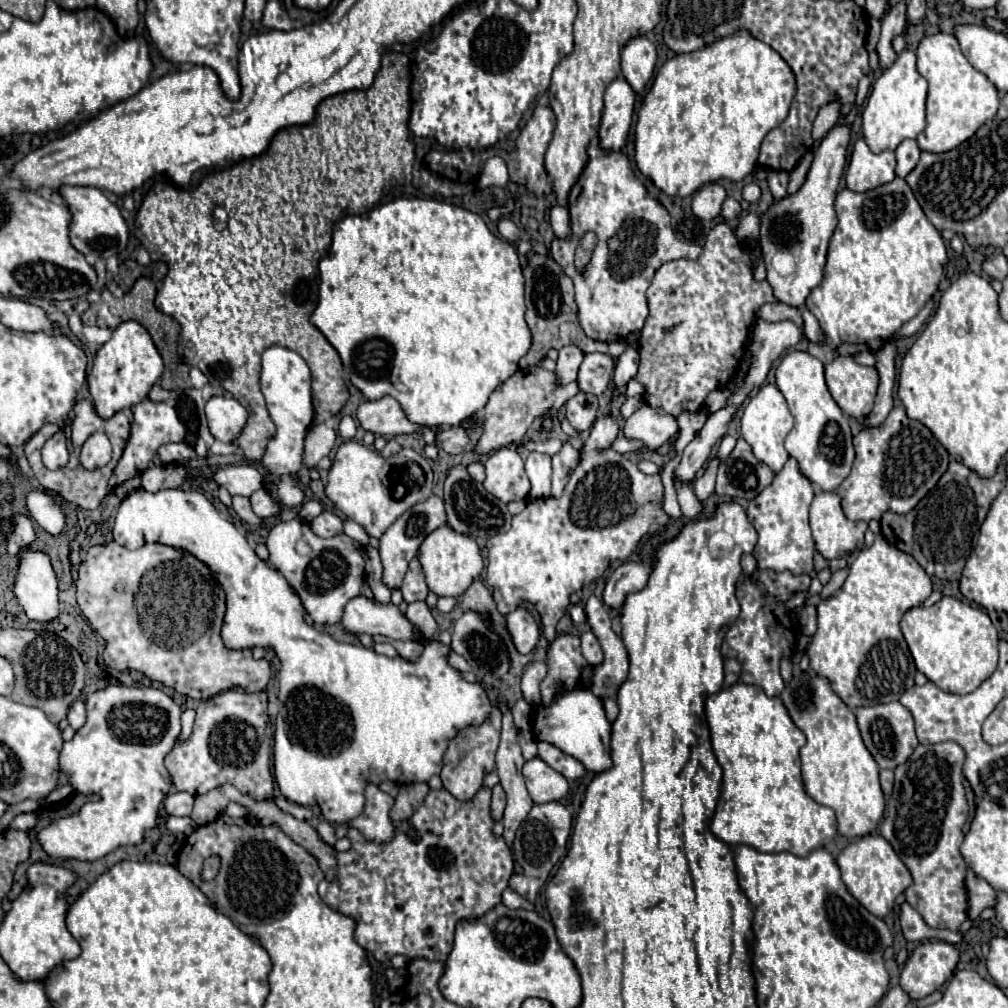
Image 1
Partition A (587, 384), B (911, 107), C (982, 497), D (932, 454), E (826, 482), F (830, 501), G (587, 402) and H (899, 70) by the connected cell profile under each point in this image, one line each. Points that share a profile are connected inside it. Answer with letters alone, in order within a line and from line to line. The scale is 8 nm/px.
A
B H
C
D
E
F
G

